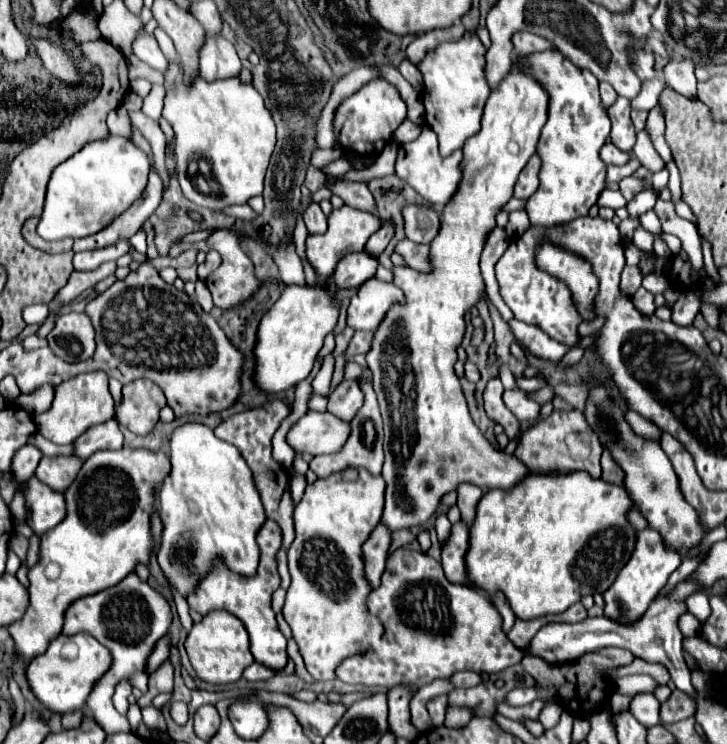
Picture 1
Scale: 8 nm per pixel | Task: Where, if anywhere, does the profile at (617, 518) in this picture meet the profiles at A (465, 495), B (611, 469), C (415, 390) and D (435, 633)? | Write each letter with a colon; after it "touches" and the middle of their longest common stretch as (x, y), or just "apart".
A: touches (476, 509)
B: touches (610, 481)
C: touches (509, 488)
D: touches (480, 590)

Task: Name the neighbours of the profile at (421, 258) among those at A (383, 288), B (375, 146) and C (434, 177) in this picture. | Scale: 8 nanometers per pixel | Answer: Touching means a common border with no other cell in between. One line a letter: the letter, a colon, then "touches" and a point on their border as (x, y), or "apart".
A: apart
B: apart
C: apart

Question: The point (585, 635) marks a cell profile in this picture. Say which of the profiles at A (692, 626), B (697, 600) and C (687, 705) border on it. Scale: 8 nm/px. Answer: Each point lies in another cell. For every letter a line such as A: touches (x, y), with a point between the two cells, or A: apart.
A: touches (679, 626)
B: touches (688, 597)
C: touches (685, 692)

